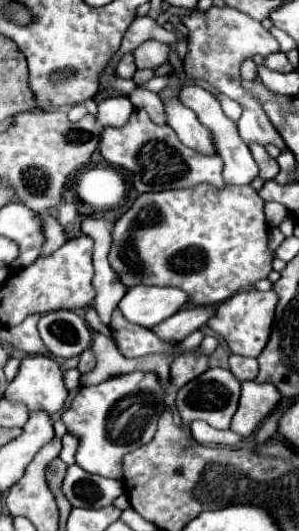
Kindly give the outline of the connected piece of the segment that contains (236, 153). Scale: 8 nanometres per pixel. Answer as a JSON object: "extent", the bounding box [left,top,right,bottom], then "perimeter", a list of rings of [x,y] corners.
{"extent":[180,87,258,185],"perimeter":[[[182,87],[180,89],[180,99],[182,99],[184,105],[188,105],[198,115],[198,121],[212,133],[216,153],[224,161],[224,183],[226,185],[248,185],[248,183],[252,183],[254,177],[258,177],[258,167],[256,167],[256,163],[250,155],[248,145],[240,137],[240,133],[236,129],[236,123],[224,115],[218,99],[202,87]]]}

